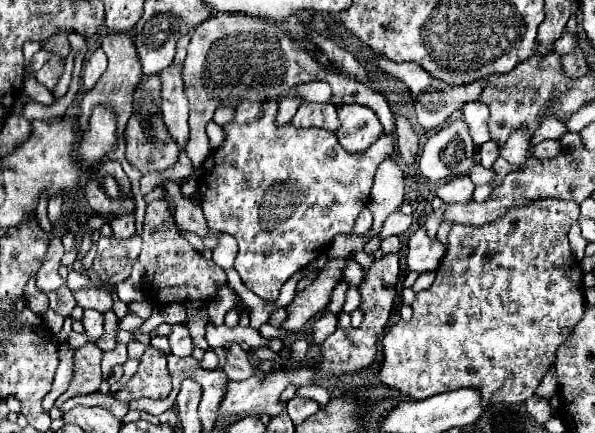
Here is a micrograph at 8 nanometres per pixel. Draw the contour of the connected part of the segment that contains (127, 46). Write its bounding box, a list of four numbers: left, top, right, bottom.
[80,32,144,134]

